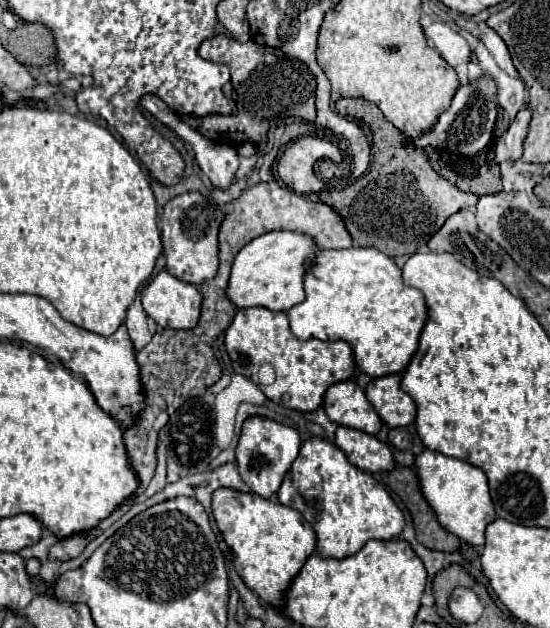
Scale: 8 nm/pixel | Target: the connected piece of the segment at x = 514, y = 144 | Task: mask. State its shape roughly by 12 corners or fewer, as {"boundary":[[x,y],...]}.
{"boundary":[[530,108],[518,112],[504,134],[508,160],[522,158]]}

